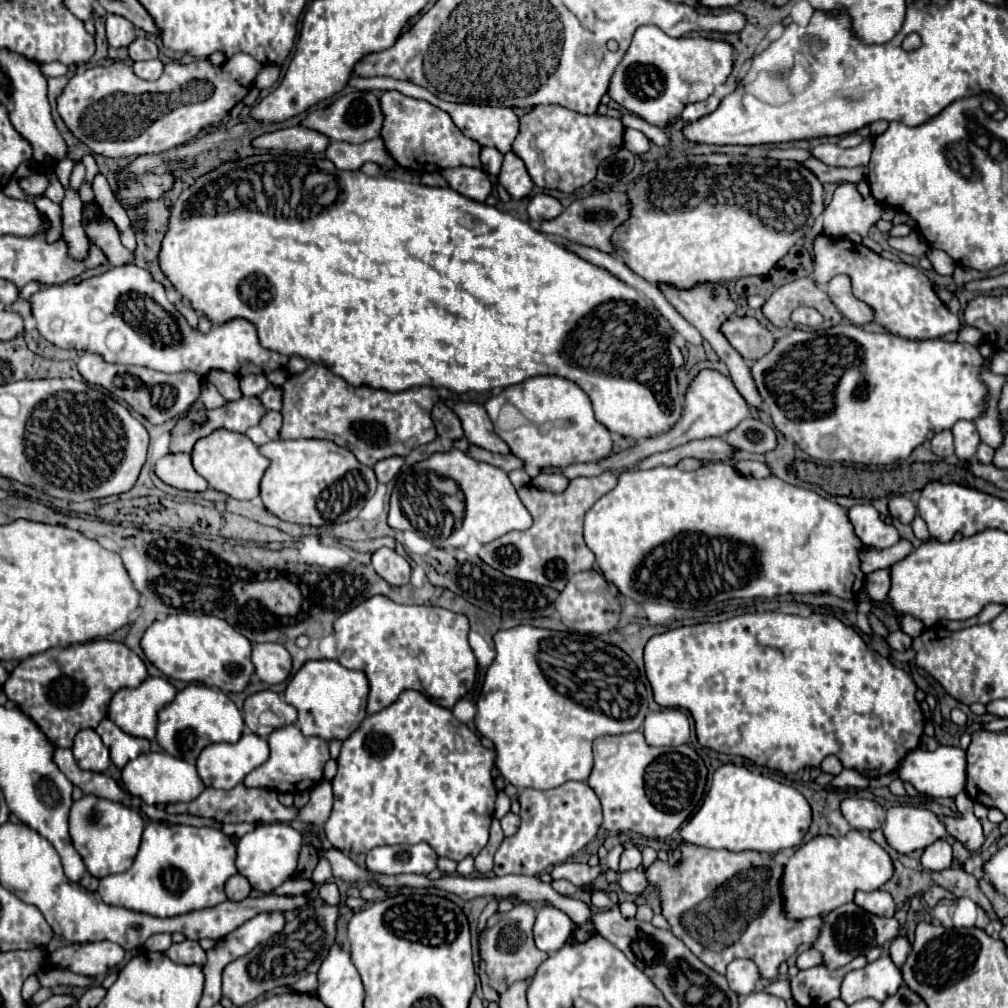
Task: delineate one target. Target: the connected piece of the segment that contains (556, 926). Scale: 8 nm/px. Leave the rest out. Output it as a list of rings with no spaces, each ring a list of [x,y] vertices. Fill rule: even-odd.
[[[545,905],[537,911],[533,937],[535,945],[545,953],[555,953],[561,949],[573,933],[573,921],[553,905]]]

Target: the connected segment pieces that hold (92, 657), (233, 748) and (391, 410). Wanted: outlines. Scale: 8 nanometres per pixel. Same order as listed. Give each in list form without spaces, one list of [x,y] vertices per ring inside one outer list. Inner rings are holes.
[[[103,639],[103,641],[71,643],[71,645],[55,647],[55,649],[49,649],[39,655],[31,655],[31,657],[23,659],[9,673],[9,679],[5,681],[3,691],[9,697],[9,701],[15,701],[19,705],[19,709],[27,717],[31,717],[51,741],[55,741],[59,747],[71,747],[75,735],[81,729],[97,727],[99,721],[103,717],[107,717],[107,707],[109,707],[109,701],[115,691],[119,691],[121,687],[137,687],[145,677],[147,677],[147,669],[137,653],[133,653],[123,643]]]
[[[243,733],[237,743],[211,743],[207,745],[199,759],[197,759],[197,773],[201,775],[203,783],[213,789],[233,789],[237,783],[245,779],[249,771],[259,767],[269,759],[269,747],[267,739],[261,739],[253,733]]]
[[[311,363],[307,371],[291,375],[283,385],[281,439],[329,439],[349,449],[367,467],[373,467],[387,457],[407,457],[415,447],[437,439],[431,419],[435,403],[439,403],[439,395],[433,387],[415,387],[399,393],[353,387],[325,365]]]

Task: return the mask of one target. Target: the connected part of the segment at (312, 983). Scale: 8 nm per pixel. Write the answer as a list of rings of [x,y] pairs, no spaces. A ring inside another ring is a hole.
[[[310,973],[305,977],[301,977],[299,981],[294,983],[293,985],[289,985],[288,987],[293,989],[294,991],[301,992],[301,993],[316,990],[318,987],[317,974]]]

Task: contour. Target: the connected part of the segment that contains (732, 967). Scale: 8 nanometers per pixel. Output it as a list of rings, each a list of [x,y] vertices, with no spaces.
[[[735,959],[733,963],[729,963],[725,977],[729,981],[729,987],[737,995],[753,993],[757,983],[761,981],[761,973],[757,971],[757,965],[751,959]]]

